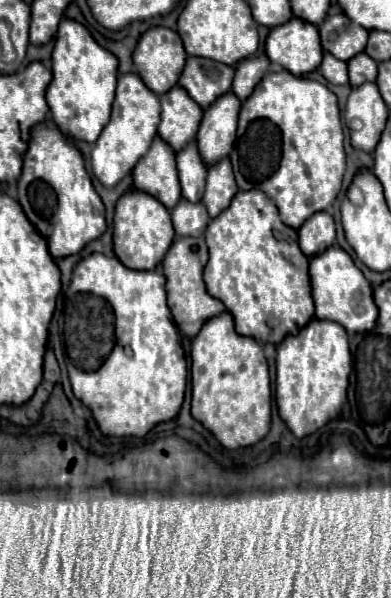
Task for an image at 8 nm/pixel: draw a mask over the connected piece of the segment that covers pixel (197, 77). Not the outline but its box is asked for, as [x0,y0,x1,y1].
[179,57,235,109]

